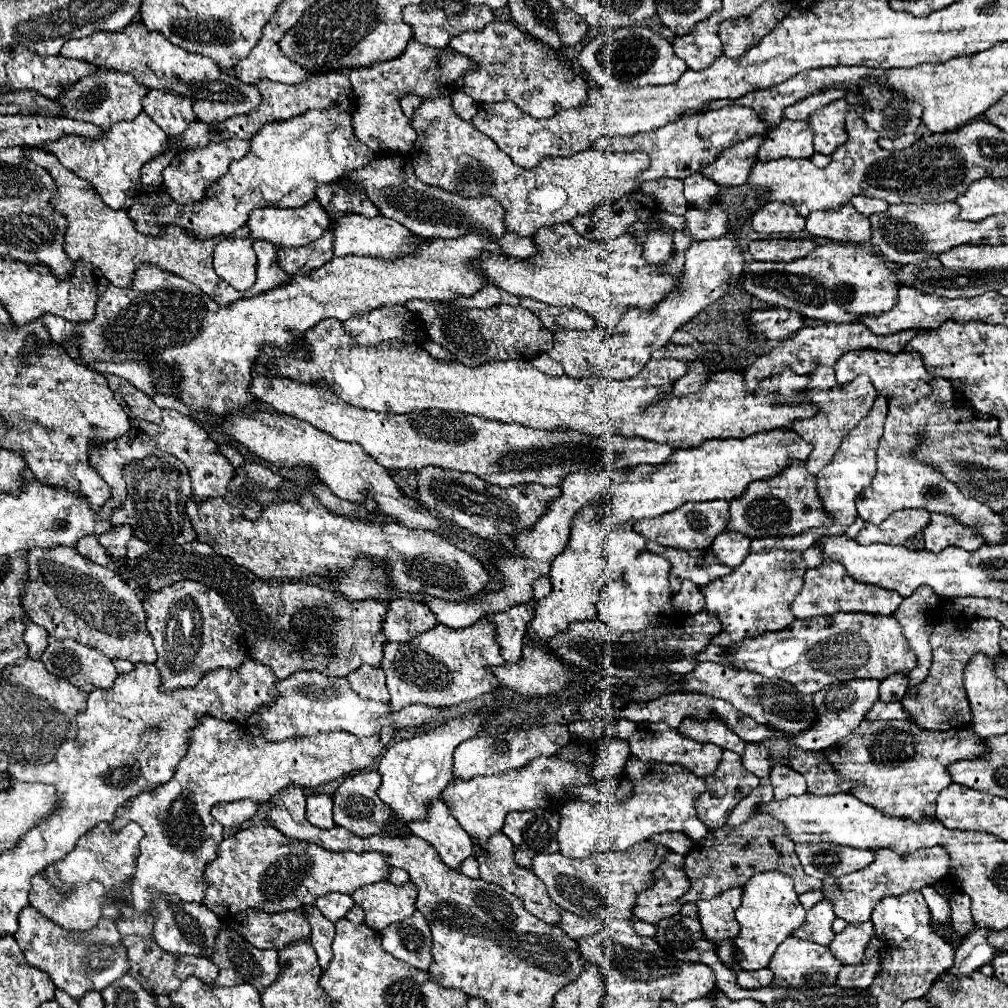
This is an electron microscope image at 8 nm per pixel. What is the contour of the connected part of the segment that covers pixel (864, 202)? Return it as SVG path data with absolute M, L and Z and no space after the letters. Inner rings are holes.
M854 196L850 202L860 214L864 214L866 218L872 214L878 214L882 210L888 210L888 202L880 202L876 198L868 198L868 196Z

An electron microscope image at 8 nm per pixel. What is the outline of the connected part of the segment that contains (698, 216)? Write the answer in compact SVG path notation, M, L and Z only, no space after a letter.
M714 204L710 210L690 208L686 212L686 234L690 234L694 240L720 238L728 230L730 230L728 218L718 204Z

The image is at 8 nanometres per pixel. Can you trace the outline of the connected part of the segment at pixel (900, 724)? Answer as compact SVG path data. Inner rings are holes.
M864 720L848 738L838 742L836 746L828 748L824 756L832 762L834 770L844 778L856 784L854 796L870 806L874 806L880 812L894 814L894 816L906 816L912 820L924 820L934 814L936 808L936 796L940 790L944 790L950 782L952 776L948 772L948 766L956 760L964 758L978 758L986 752L986 742L980 738L972 728L964 730L946 730L946 732L934 732L934 730L922 730L910 720L876 720L868 722Z

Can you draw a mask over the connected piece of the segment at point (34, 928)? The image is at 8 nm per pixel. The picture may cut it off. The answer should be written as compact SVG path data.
M26 906L20 916L18 916L18 946L24 952L26 960L30 966L46 970L52 978L52 982L56 984L58 990L64 990L66 994L70 994L72 998L80 998L84 992L90 990L104 990L106 986L110 986L114 980L118 980L120 976L124 976L128 972L128 958L124 952L124 946L114 942L114 922L106 922L100 920L92 930L88 932L68 932L64 936L64 930L60 926L56 926L52 920L44 918L44 914L40 914L38 910L34 910L32 906Z

